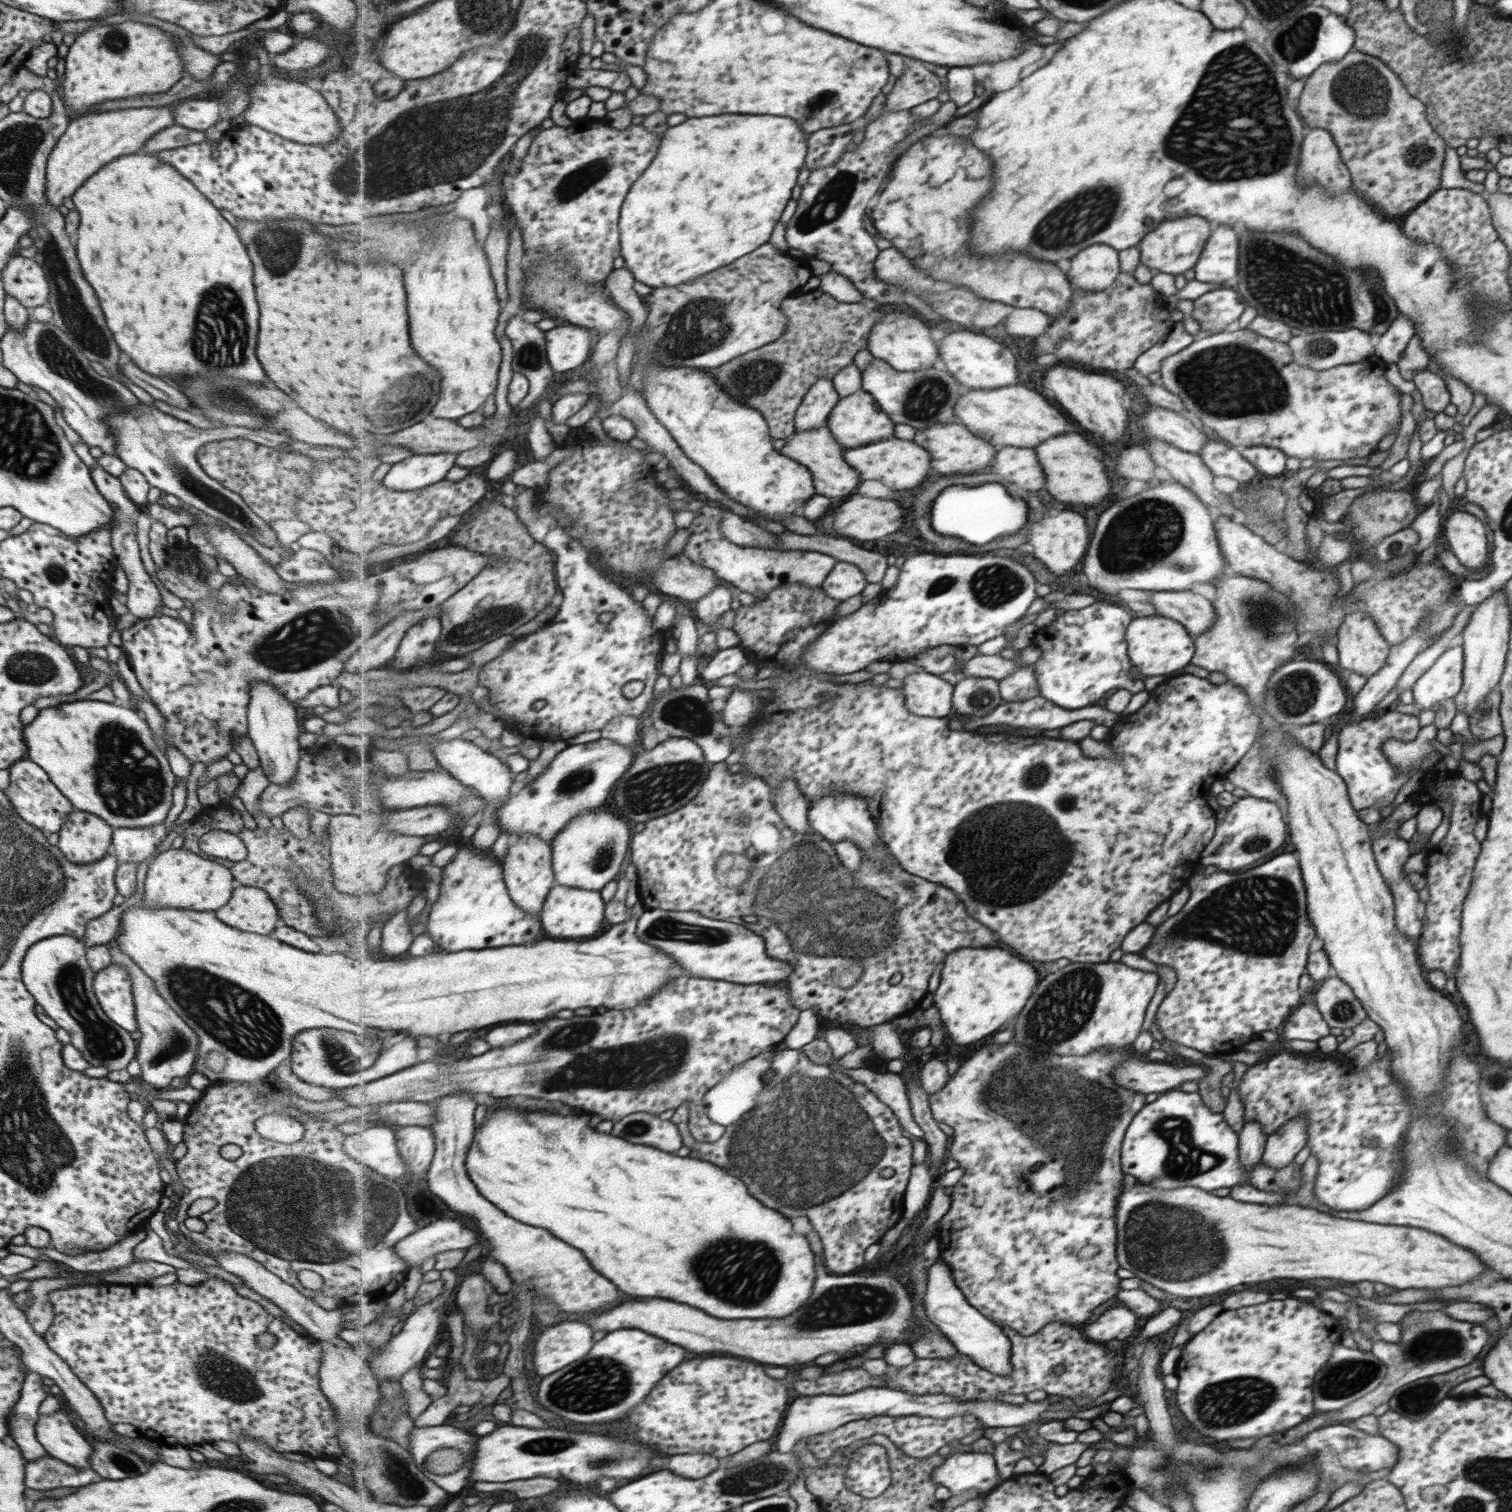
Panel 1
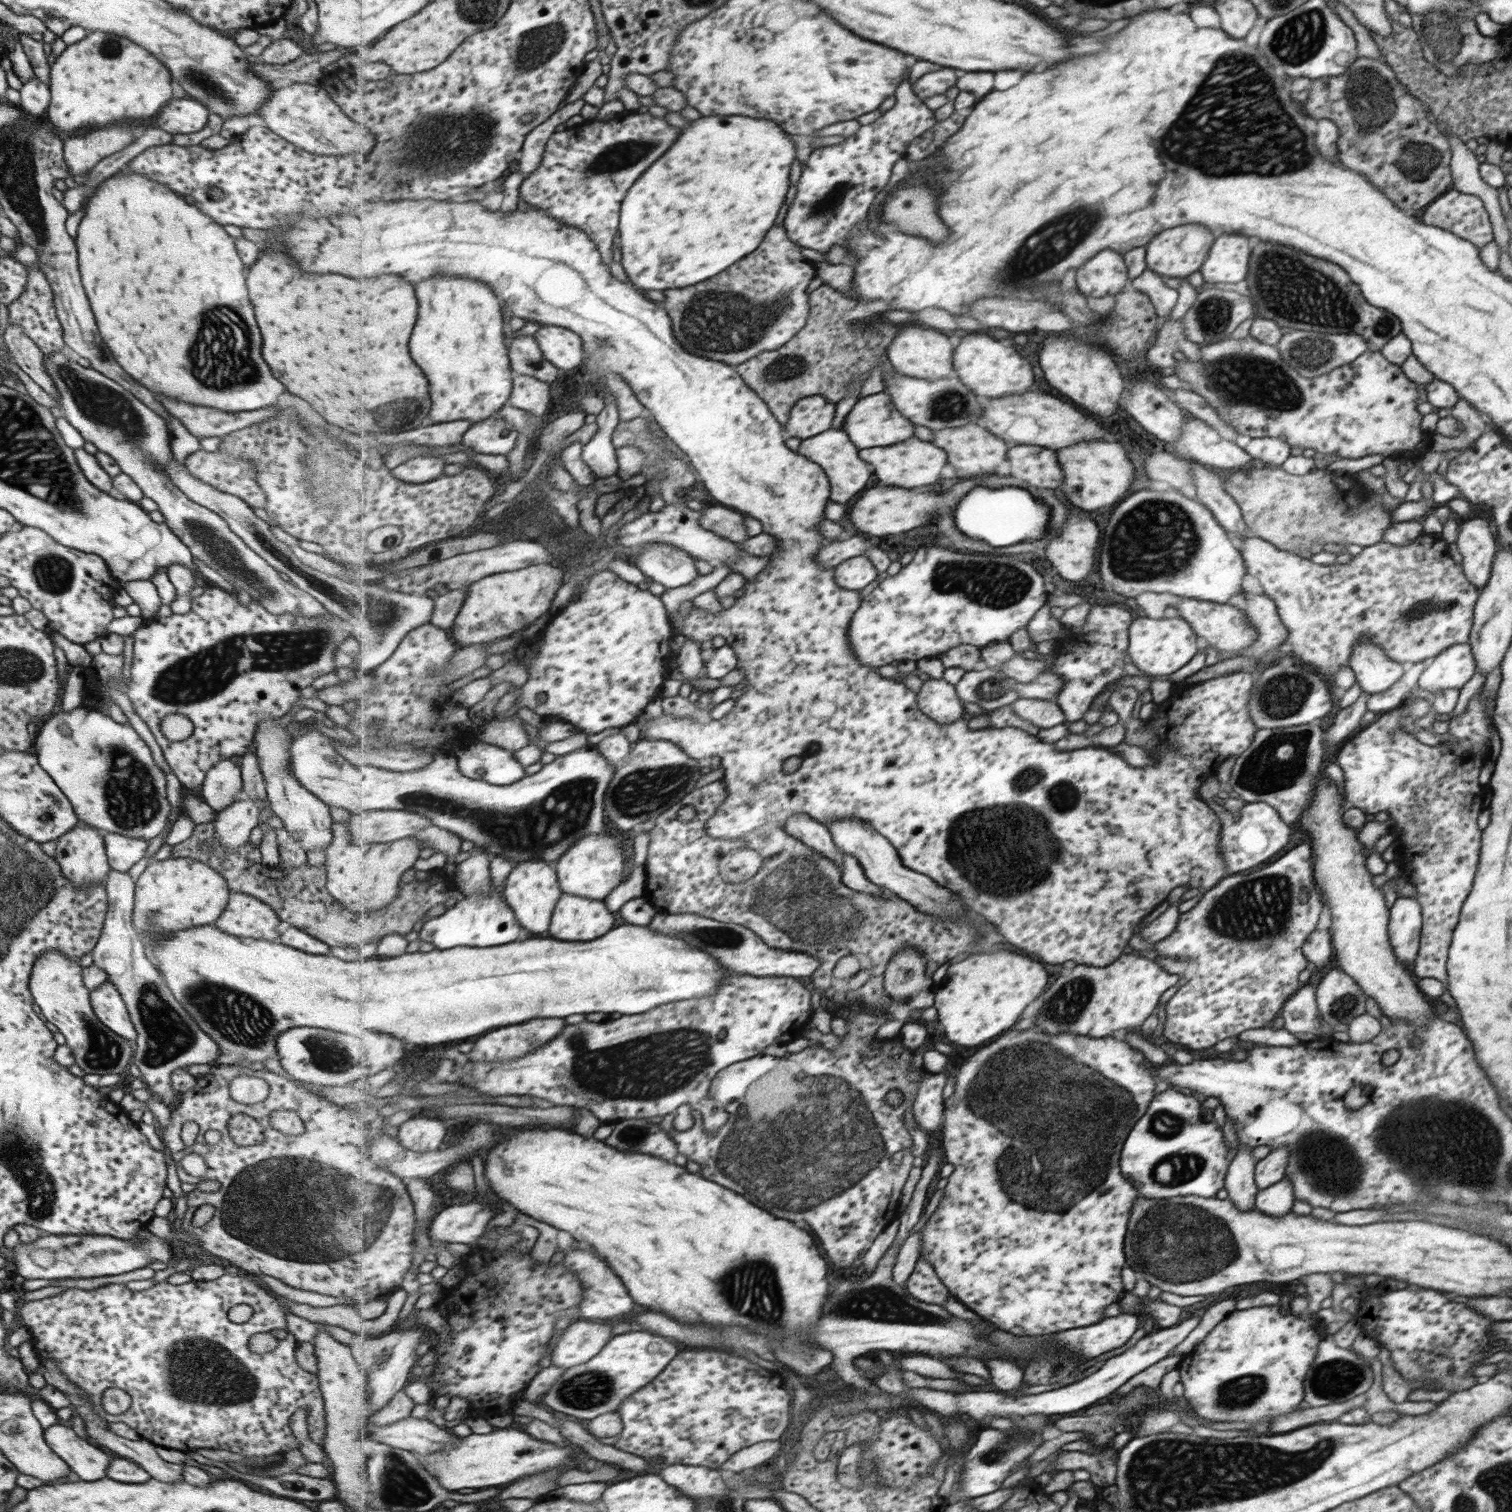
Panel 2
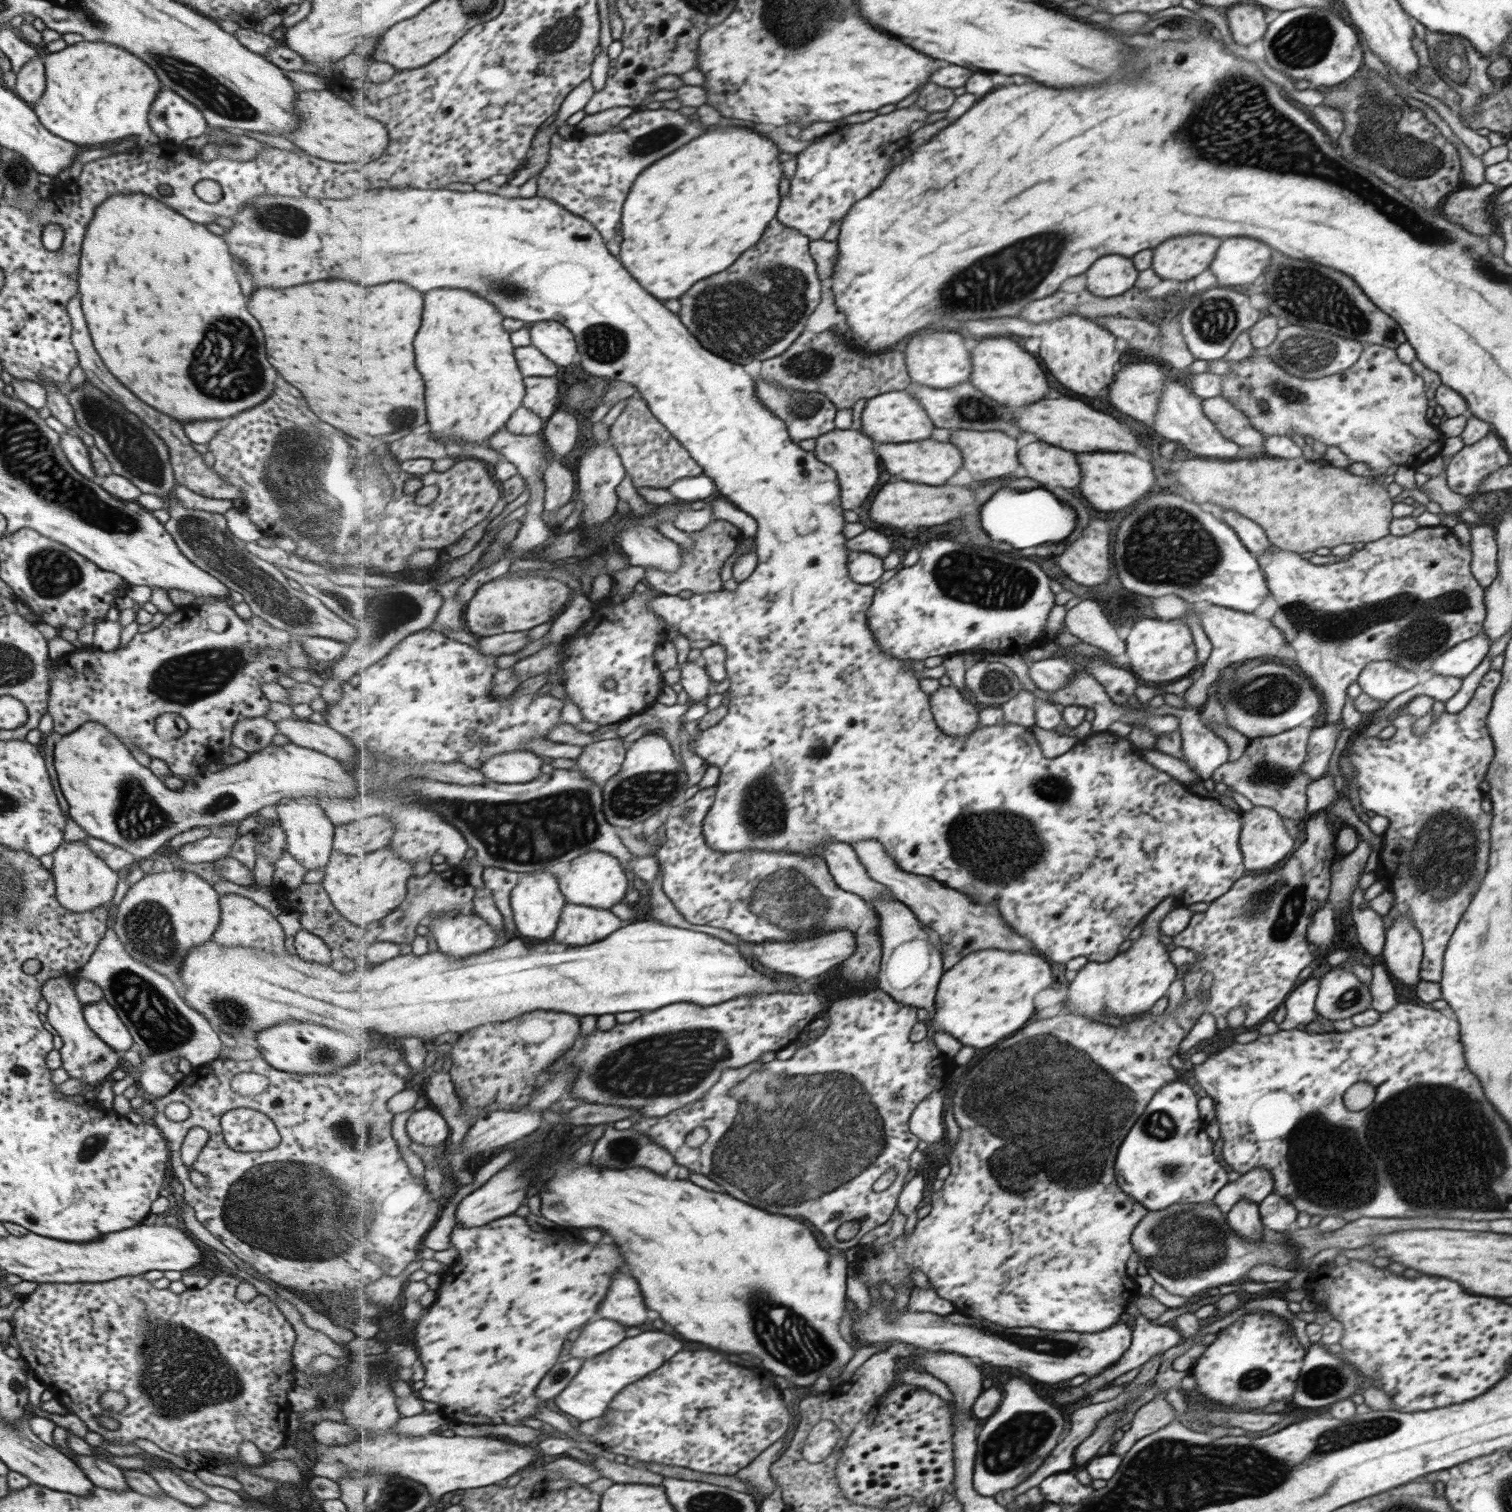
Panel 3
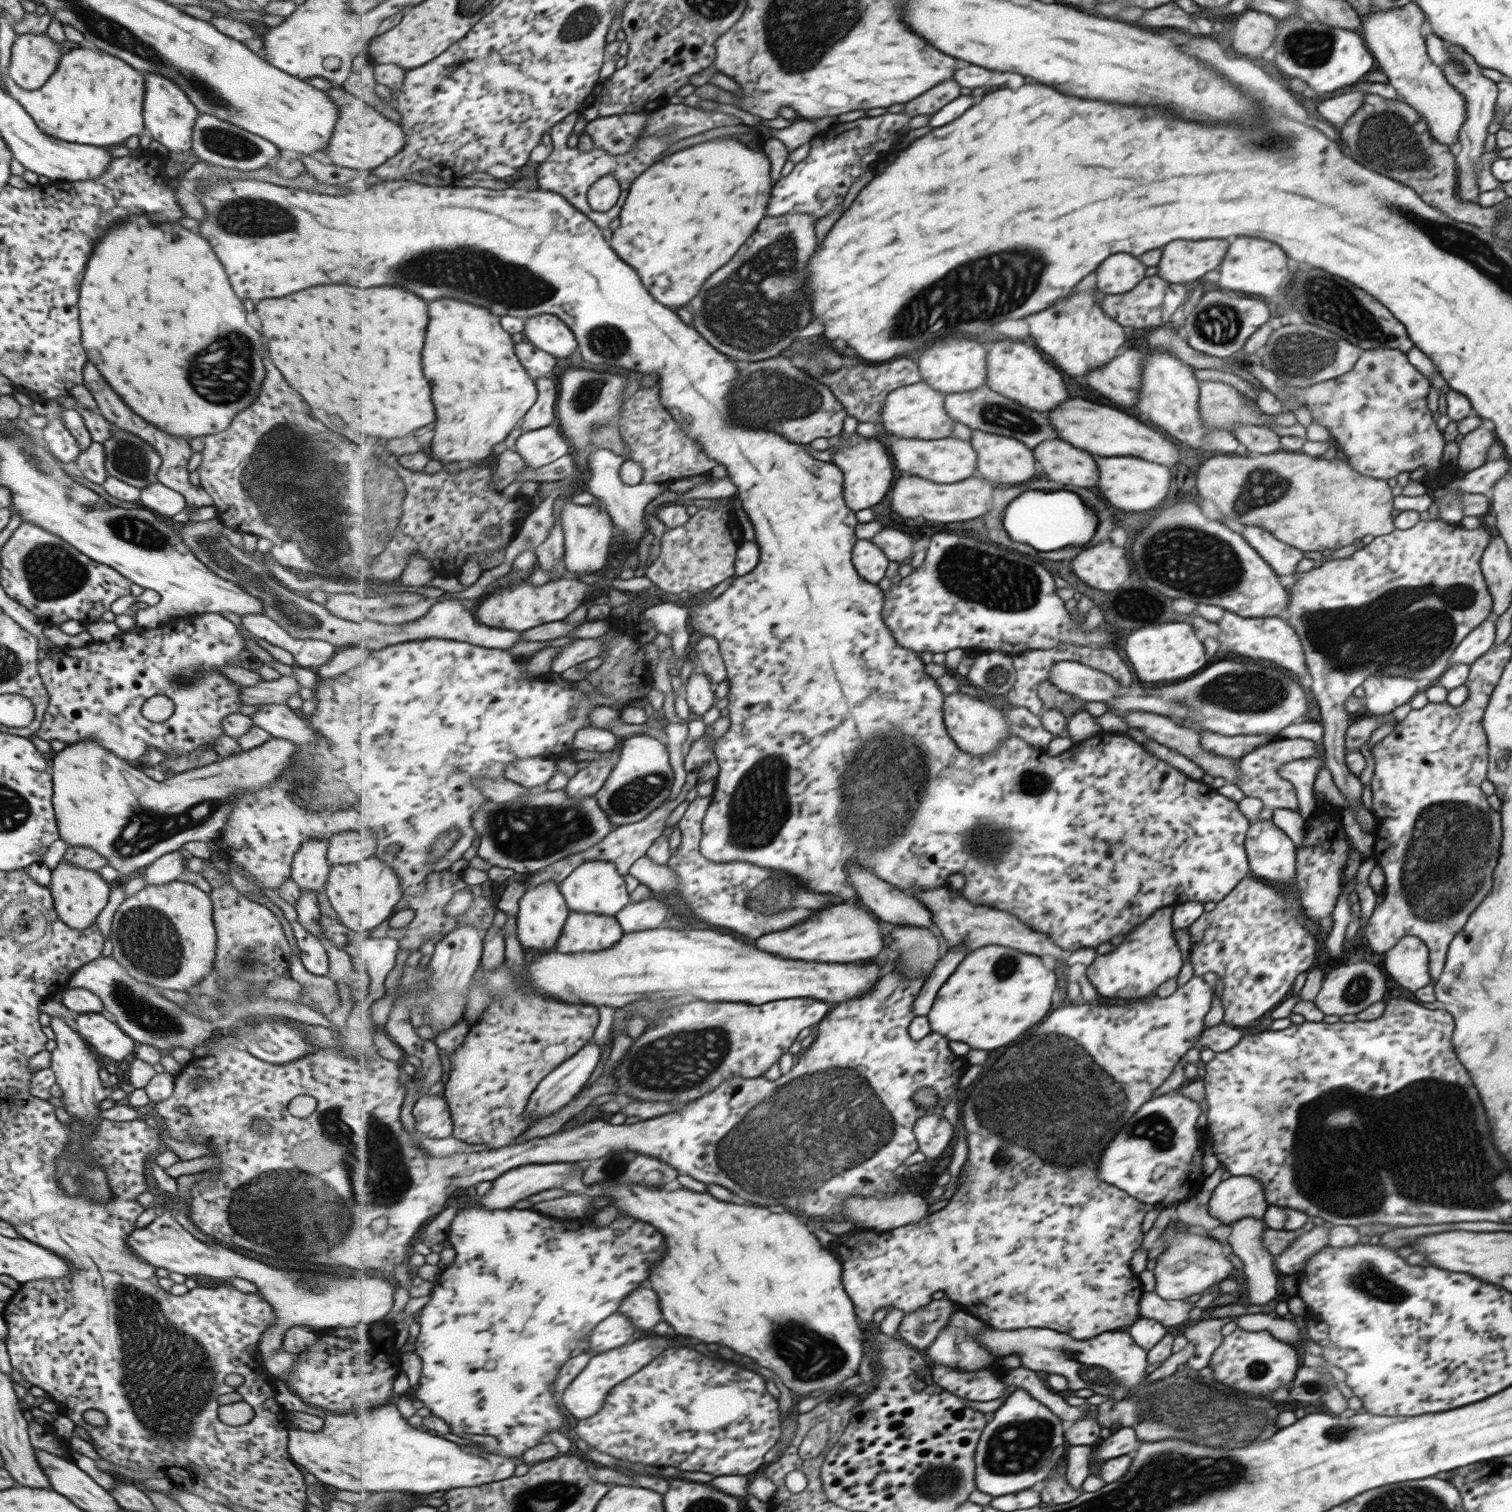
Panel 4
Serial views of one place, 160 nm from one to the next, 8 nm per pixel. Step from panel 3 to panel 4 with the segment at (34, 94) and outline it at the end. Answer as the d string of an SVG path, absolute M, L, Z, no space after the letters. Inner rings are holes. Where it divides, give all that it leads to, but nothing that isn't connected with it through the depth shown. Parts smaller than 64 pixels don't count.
M17 34L11 45L9 66L7 66L5 74L9 75L17 87L21 87L23 90L37 90L57 69L59 58L72 46L73 44L68 42L54 43L47 37L47 34L45 36Z

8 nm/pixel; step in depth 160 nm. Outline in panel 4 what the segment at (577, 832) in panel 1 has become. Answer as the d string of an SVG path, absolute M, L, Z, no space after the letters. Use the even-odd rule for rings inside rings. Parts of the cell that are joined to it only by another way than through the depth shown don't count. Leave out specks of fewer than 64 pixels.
M593 861L579 866L560 883L560 890L571 912L616 916L631 903L631 893L627 890L625 878L621 876L618 866L609 861Z

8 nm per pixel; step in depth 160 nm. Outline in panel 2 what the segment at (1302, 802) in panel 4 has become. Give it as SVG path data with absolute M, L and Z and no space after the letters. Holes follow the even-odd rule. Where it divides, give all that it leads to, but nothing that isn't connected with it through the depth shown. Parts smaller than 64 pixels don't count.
M1361 691L1358 699L1351 705L1337 711L1333 718L1333 723L1325 731L1325 737L1322 739L1322 746L1325 750L1331 749L1336 744L1342 742L1344 738L1349 738L1356 730L1360 728L1359 720L1367 712L1366 700L1370 694Z

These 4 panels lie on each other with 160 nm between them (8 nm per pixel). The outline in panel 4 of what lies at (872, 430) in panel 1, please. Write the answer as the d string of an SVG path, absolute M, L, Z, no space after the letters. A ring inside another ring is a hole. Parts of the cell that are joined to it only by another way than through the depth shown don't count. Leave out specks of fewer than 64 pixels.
M925 381L894 390L884 402L883 426L887 432L899 438L947 438L952 433L956 420L945 406L947 394L935 390Z

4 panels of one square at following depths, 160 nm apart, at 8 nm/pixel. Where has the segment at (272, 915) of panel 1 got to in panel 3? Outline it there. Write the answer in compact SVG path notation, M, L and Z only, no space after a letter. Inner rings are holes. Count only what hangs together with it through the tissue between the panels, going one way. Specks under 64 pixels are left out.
M236 893L222 894L218 897L219 920L212 938L224 947L245 947L261 949L273 954L283 954L283 931L279 922L265 908Z

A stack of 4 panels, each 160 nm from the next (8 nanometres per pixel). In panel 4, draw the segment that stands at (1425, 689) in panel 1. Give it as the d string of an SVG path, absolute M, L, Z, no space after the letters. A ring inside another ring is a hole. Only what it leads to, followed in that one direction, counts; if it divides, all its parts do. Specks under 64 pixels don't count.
M1483 621L1480 626L1461 640L1452 654L1452 664L1471 664L1492 647L1495 634L1495 622Z

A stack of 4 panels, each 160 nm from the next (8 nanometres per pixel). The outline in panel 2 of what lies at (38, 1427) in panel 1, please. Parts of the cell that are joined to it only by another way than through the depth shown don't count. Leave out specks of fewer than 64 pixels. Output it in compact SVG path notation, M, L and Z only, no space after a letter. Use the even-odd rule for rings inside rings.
M56 1422L48 1428L43 1429L42 1436L45 1445L67 1464L71 1474L75 1476L76 1479L91 1482L107 1477L106 1470L107 1466L109 1466L107 1455L105 1455L98 1446L93 1447L85 1440L78 1438L71 1427L63 1426Z

